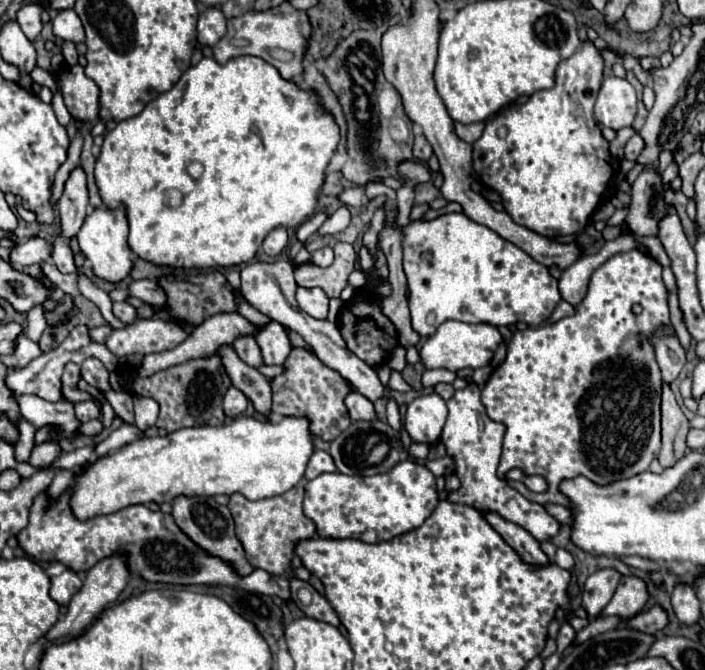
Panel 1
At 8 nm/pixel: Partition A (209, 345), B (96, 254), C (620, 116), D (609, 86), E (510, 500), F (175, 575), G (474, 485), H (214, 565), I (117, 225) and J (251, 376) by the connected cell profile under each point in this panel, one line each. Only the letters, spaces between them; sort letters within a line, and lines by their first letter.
A
B I
C D
E G
F H
J

